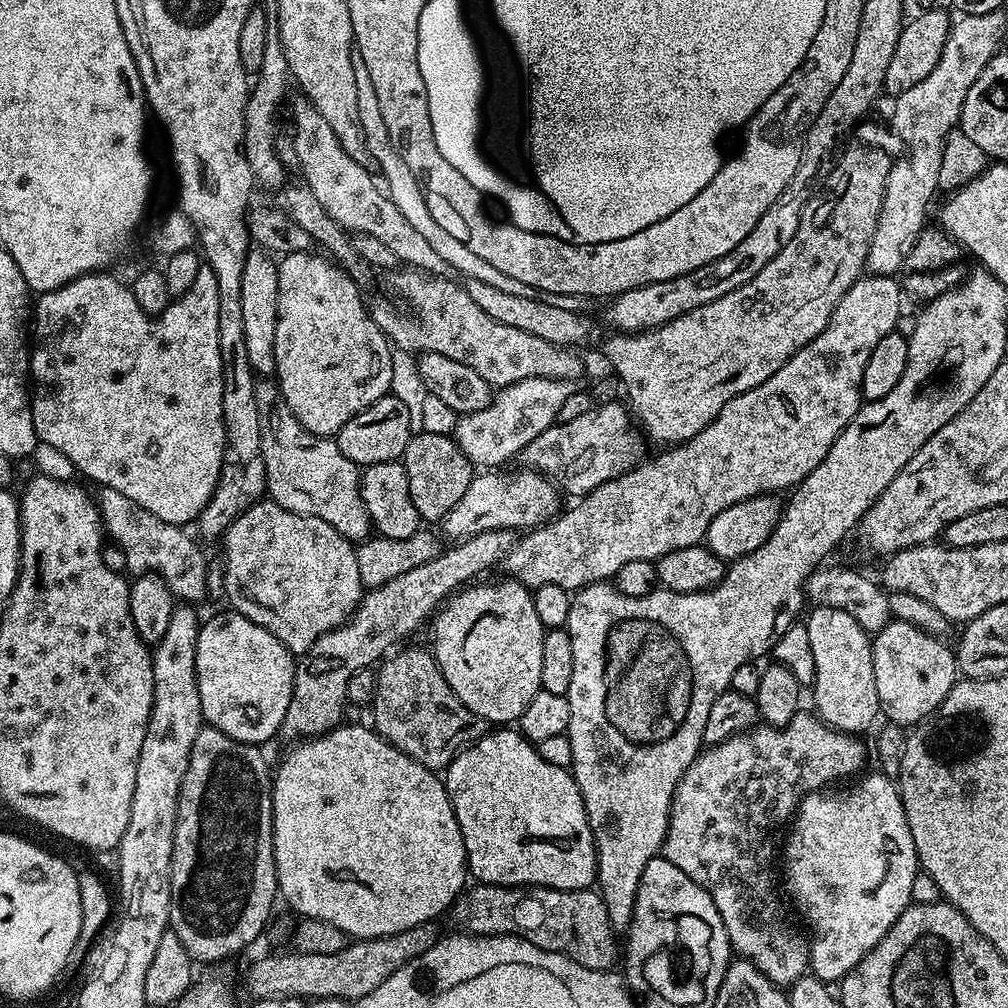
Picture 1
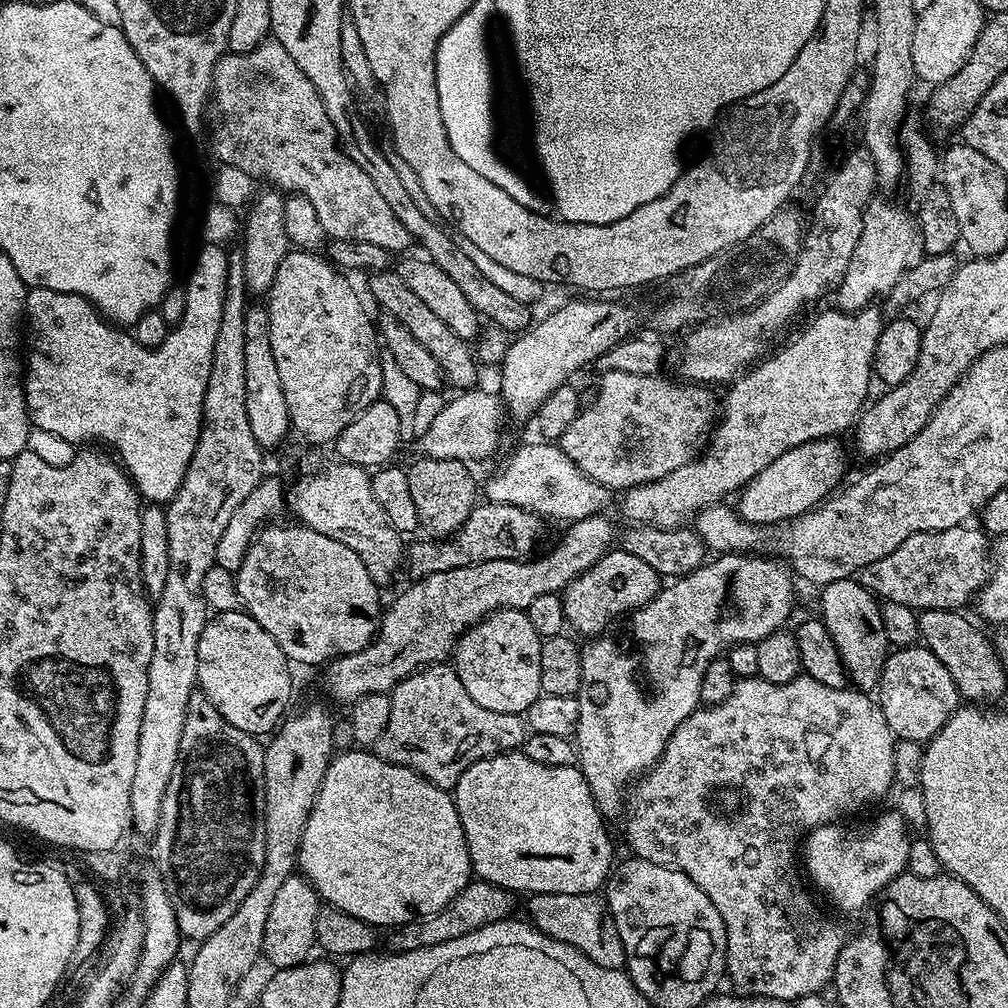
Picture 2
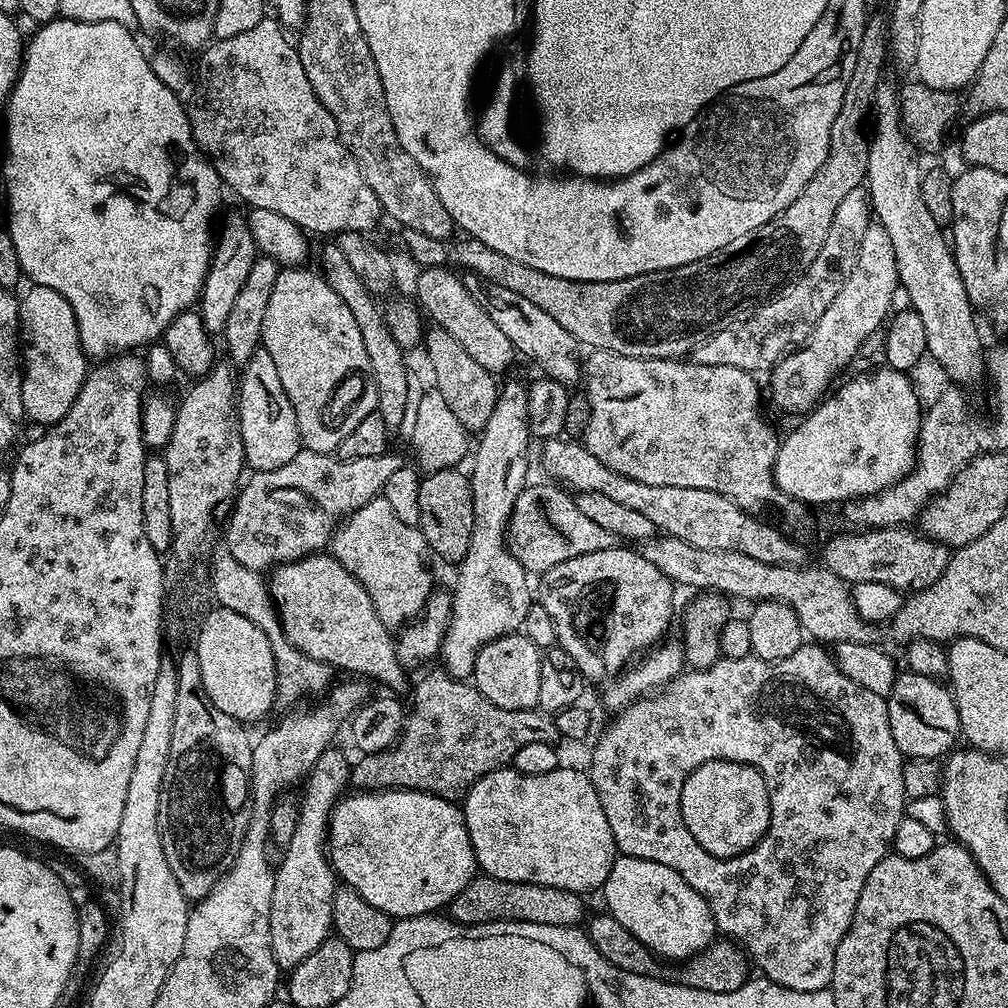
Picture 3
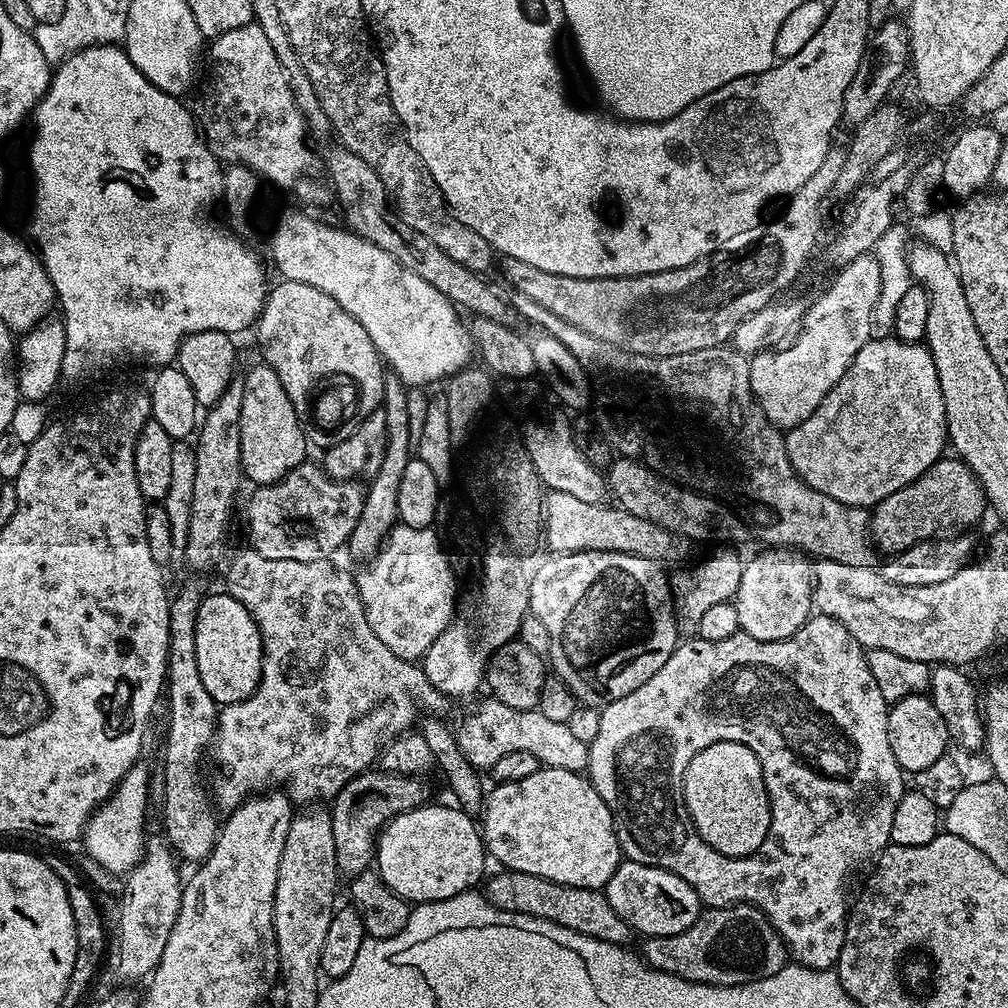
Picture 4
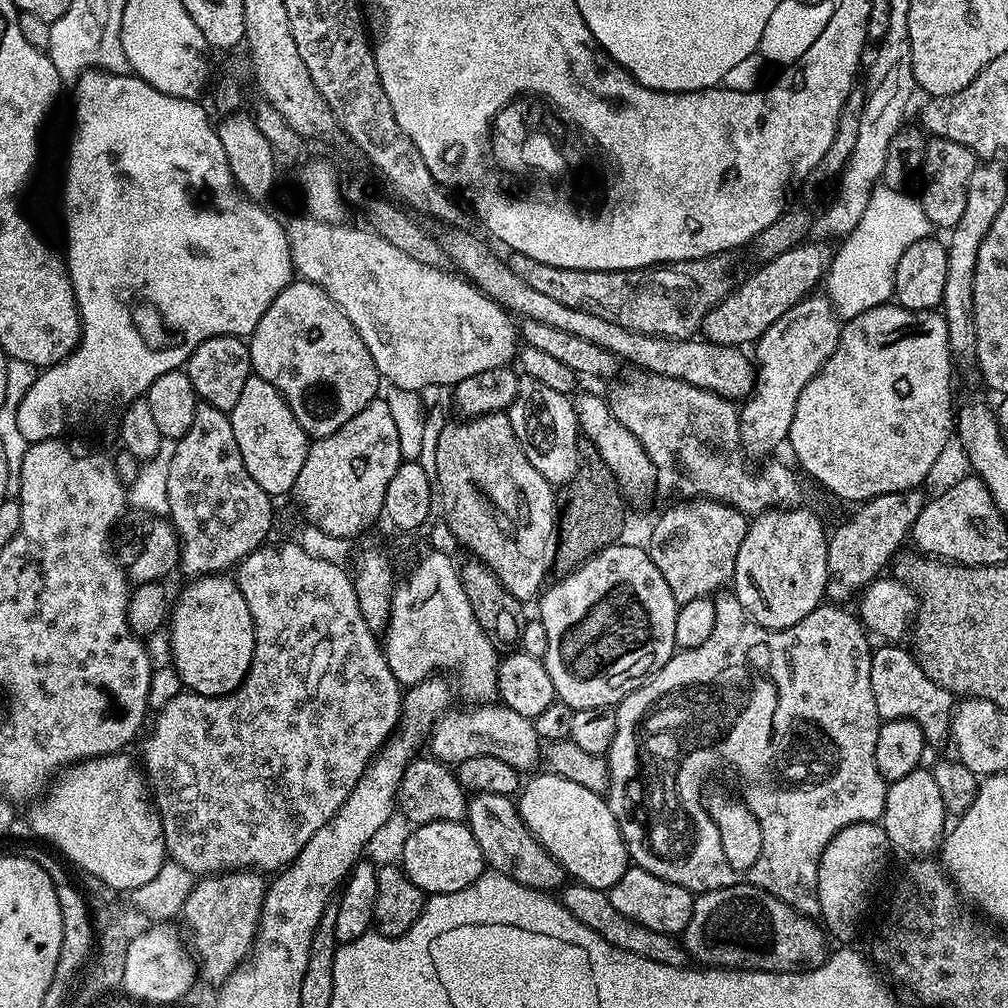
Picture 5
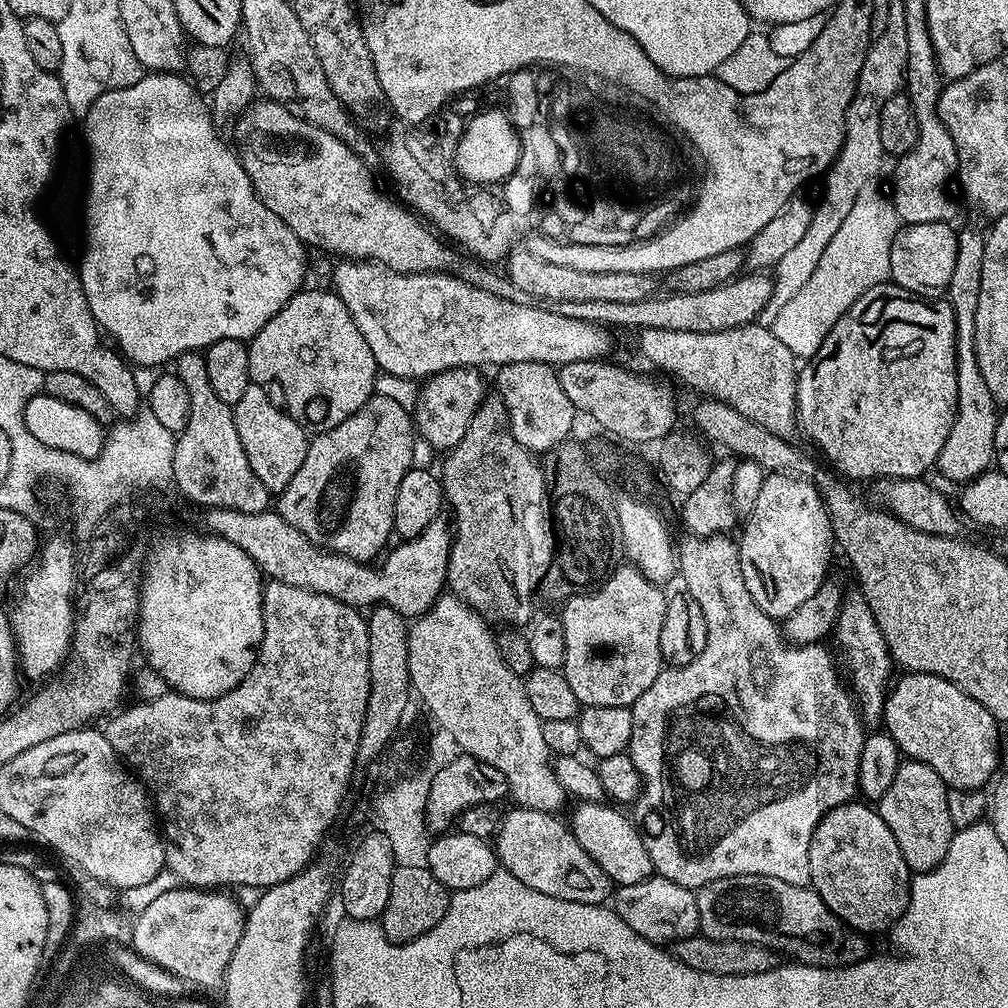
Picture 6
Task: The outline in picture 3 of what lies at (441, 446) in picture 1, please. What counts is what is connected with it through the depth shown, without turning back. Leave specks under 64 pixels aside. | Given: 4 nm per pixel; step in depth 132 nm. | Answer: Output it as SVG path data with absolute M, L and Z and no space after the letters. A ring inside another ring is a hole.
M440 468L425 475L418 490L418 525L425 545L432 548L452 566L459 565L470 550L470 534L474 534L474 498L472 481L456 468Z

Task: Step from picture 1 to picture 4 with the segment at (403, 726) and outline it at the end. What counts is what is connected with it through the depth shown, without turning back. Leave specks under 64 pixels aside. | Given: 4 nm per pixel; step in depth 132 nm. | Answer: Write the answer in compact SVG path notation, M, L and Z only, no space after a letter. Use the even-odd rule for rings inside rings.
M495 698L487 699L478 701L472 713L454 728L460 753L477 770L490 770L498 758L515 752L534 754L540 765L554 770L583 773L587 769L589 744L581 742L568 723L553 722L538 710L514 710L514 706L506 706ZM383 770L359 772L342 790L331 797L330 813L333 822L334 858L339 875L351 878L373 867L376 859L377 833L398 814L429 803L430 796L415 776L403 776Z

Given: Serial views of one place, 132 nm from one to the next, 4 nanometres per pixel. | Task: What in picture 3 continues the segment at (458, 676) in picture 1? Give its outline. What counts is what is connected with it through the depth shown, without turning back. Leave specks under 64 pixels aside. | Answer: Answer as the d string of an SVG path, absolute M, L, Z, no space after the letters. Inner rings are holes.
M523 634L500 636L482 650L478 650L478 658L474 662L470 680L476 689L494 706L502 710L526 710L536 708L538 705L538 673L542 670L540 657L541 649L530 642Z

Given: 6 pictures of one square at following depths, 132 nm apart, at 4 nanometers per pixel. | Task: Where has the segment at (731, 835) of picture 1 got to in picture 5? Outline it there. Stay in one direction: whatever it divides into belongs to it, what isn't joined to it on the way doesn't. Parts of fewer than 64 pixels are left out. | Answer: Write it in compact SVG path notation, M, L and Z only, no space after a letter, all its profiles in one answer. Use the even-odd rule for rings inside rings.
M720 594L715 597L714 630L710 633L710 638L706 638L706 642L702 642L702 646L677 651L676 655L670 658L670 662L666 662L666 666L662 666L662 670L658 670L658 674L651 676L638 690L630 693L621 704L615 705L616 729L614 730L614 740L610 742L610 750L606 757L608 762L606 799L620 827L631 863L635 867L646 870L663 880L674 882L693 894L729 888L738 883L738 876L728 863L726 855L723 854L722 838L719 837L718 826L715 825L706 809L702 796L700 798L700 791L704 788L704 779L711 772L716 772L719 768L736 768L736 776L740 779L739 799L752 811L754 818L761 824L762 842L764 843L761 856L746 873L747 883L774 894L779 900L786 902L804 916L815 917L820 911L819 900L816 897L819 864L827 844L844 827L854 823L879 821L883 817L886 806L889 781L882 778L882 774L876 769L874 760L874 748L878 746L878 730L882 723L878 714L878 706L874 706L874 690L870 690L870 666L874 648L873 645L868 645L870 636L864 625L853 613L851 616L844 609L847 607L824 602L819 608L806 614L806 618L802 618L802 622L798 622L794 626L778 629L763 628L757 620L753 620L748 615L742 602L738 602L736 595L724 595Z

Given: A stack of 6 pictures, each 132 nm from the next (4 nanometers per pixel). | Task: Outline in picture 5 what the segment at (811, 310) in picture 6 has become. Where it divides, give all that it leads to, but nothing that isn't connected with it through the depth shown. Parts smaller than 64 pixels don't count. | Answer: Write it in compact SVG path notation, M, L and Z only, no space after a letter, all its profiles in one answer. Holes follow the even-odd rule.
M873 188L866 210L862 210L862 218L858 218L858 226L854 226L854 230L843 239L841 244L844 245L831 257L826 273L826 295L834 302L836 314L841 321L850 321L874 306L889 303L896 287L896 259L906 254L906 250L914 242L929 239L933 235L932 223L926 218L926 212L922 210L919 199L915 195L907 196L908 194L898 188Z

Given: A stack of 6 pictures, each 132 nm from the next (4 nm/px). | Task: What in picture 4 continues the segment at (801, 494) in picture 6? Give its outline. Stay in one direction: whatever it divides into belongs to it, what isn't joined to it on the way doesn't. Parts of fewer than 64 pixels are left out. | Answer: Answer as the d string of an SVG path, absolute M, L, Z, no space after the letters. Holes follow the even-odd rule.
M772 546L764 551L768 552L760 552L745 563L742 582L738 582L734 603L740 631L762 642L790 640L814 612L814 564L799 550Z

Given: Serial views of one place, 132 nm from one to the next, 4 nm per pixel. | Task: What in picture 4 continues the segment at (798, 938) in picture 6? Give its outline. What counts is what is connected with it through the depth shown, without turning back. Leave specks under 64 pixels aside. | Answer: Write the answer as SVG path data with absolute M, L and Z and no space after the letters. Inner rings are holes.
M746 903L733 904L731 908L705 907L703 911L701 911L700 917L694 922L694 926L682 930L682 934L674 934L673 936L649 936L643 943L644 952L642 951L642 959L644 963L649 964L654 970L662 970L666 974L674 974L686 982L698 982L699 984L717 984L718 986L749 984L752 980L759 980L761 976L769 976L778 970L782 970L785 964L789 963L790 960L788 947L784 945L784 939L777 934L772 923L770 923L755 906Z

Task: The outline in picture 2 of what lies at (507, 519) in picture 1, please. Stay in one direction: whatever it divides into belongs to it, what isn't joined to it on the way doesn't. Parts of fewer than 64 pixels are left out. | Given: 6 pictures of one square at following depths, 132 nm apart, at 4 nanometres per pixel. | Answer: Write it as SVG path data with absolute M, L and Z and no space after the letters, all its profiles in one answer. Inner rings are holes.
M539 442L540 444L524 444L504 465L500 468L497 476L492 476L488 480L488 485L483 485L482 492L486 495L487 503L490 504L509 504L510 506L518 506L525 508L531 512L535 512L541 518L552 520L564 520L563 522L571 522L573 520L585 520L591 516L601 515L605 511L604 507L611 502L613 493L606 486L602 486L598 482L594 482L594 478L590 478L586 474L582 474L582 470L578 470L578 466L574 466L574 462L570 462L570 458L566 458L566 454L561 450L559 443L556 442Z

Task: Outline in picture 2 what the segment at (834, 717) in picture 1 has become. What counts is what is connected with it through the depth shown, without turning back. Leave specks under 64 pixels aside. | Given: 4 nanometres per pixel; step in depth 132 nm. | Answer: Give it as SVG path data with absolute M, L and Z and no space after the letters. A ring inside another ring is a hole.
M856 578L830 582L823 585L819 592L818 616L823 620L826 630L832 635L834 646L838 650L841 662L844 663L847 679L859 691L871 693L879 685L884 662L890 651L888 635L884 632L884 623L880 613L881 605L877 597L873 596Z

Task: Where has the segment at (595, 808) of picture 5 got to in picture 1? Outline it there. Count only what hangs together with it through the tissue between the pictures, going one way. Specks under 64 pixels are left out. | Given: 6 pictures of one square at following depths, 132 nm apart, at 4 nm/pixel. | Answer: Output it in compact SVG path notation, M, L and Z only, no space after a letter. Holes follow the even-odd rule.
M504 726L499 730L489 731L483 738L476 740L457 754L448 763L442 776L444 788L452 803L454 814L458 818L458 826L462 830L462 842L466 846L468 855L468 871L473 881L482 884L501 884L511 888L531 886L534 888L557 888L558 890L578 890L579 888L591 889L596 884L596 839L592 836L590 822L586 818L586 810L582 802L582 794L576 785L576 779L567 768L553 766L552 763L542 759L538 754L535 744L521 736L519 731Z

